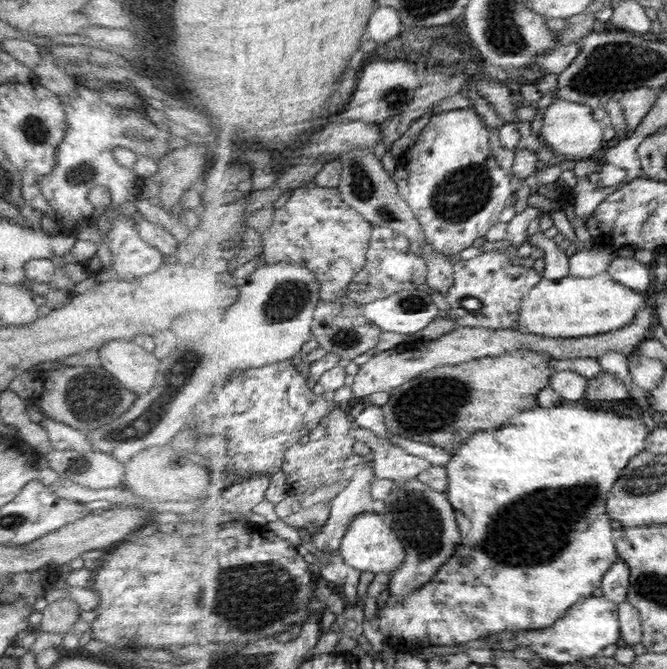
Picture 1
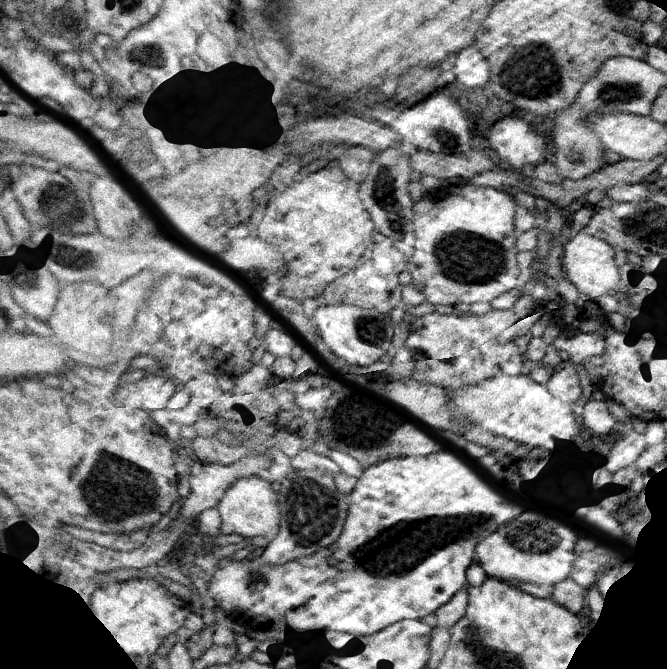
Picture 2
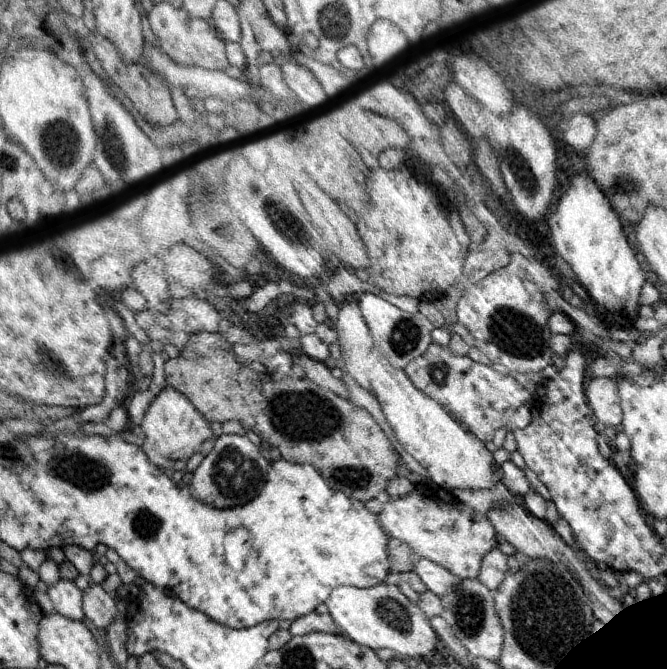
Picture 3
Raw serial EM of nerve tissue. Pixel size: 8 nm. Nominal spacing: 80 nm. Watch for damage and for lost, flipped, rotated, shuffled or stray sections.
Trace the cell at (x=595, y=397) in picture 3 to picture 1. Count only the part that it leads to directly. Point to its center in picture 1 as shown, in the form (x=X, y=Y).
(x=568, y=129)

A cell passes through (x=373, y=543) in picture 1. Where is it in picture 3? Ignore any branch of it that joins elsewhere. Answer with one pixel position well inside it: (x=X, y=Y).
(x=169, y=425)

